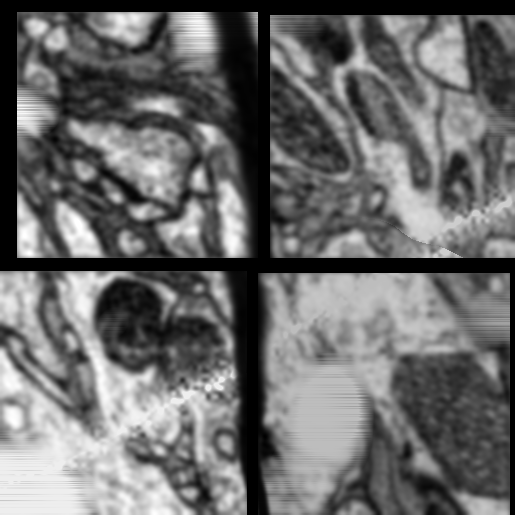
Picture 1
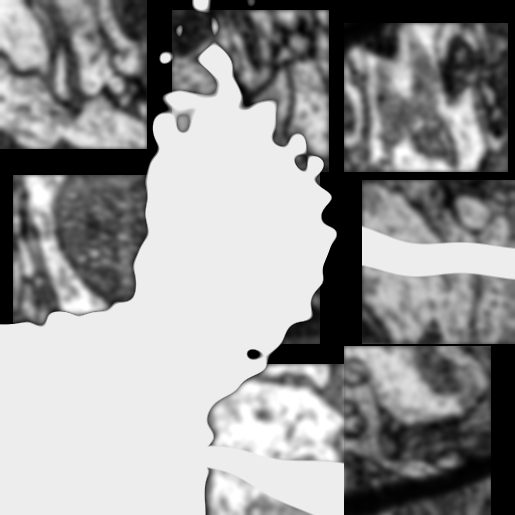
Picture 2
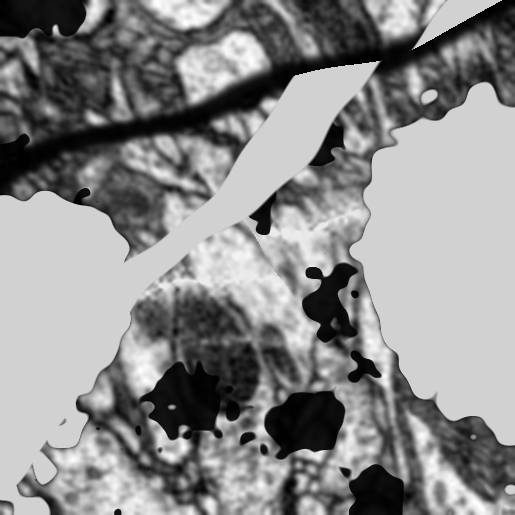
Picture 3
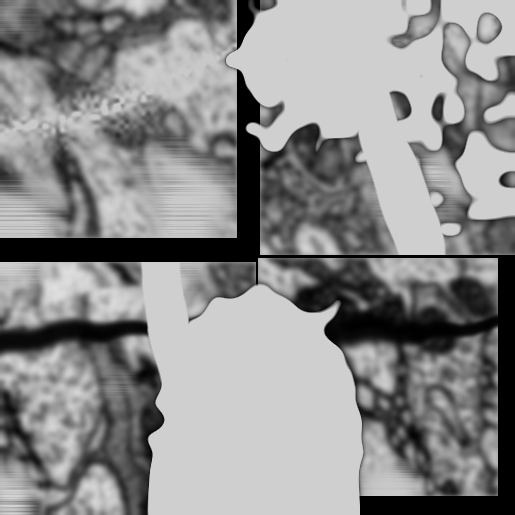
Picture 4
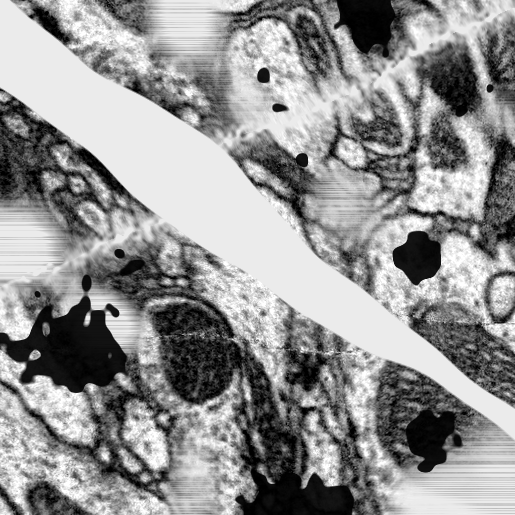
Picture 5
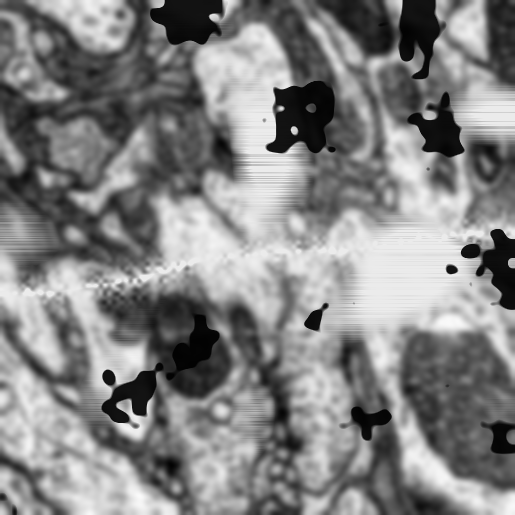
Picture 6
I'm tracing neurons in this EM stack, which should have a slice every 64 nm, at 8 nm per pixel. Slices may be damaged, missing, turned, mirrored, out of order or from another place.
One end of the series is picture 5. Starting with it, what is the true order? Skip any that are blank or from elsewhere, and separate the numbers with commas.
5, 2, 3, 6, 1, 4

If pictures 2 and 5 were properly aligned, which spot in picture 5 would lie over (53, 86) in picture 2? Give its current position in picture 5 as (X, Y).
(92, 443)

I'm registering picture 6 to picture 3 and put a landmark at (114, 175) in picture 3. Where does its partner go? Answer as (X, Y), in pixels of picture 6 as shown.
(120, 192)

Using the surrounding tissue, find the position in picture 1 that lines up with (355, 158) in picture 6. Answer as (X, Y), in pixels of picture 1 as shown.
(336, 175)

